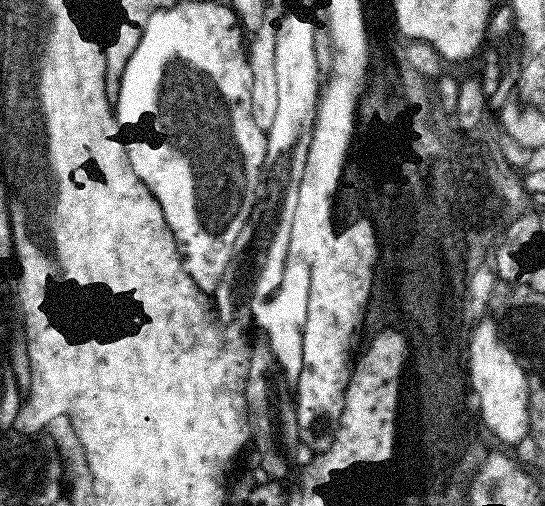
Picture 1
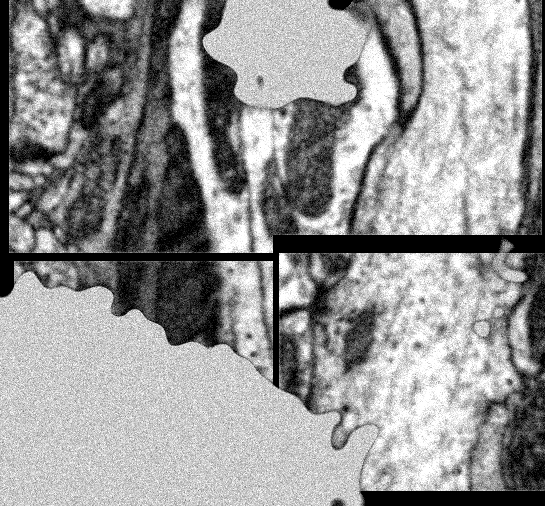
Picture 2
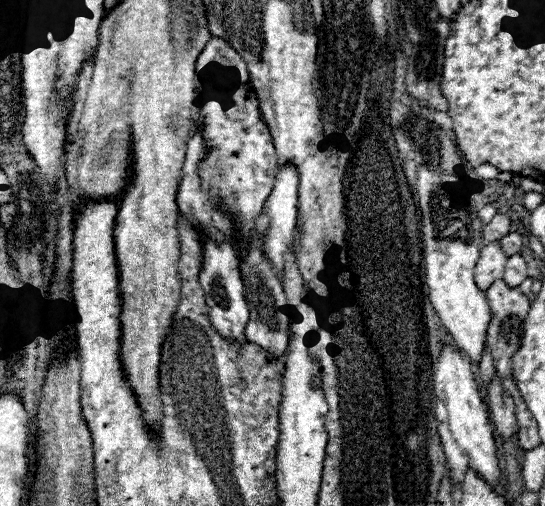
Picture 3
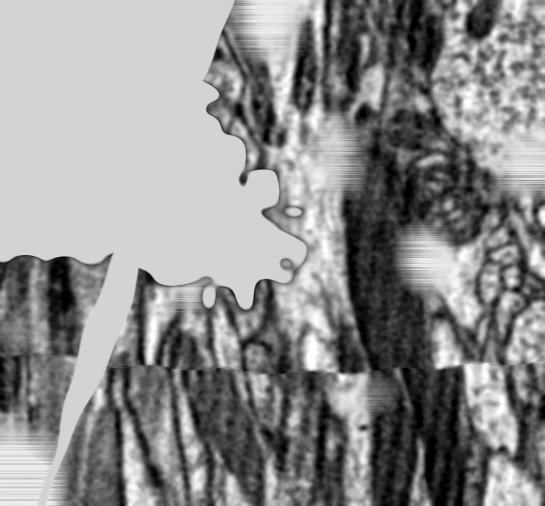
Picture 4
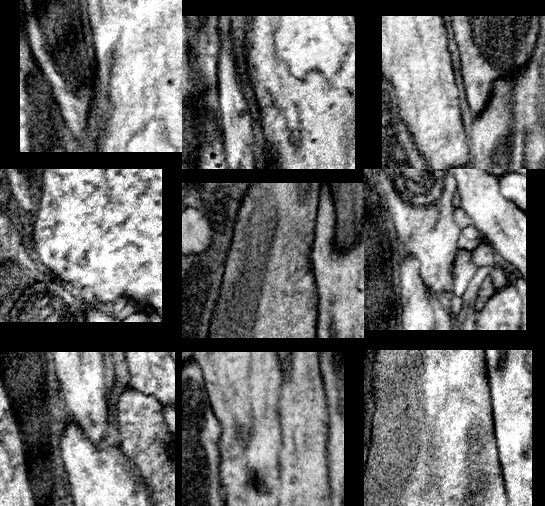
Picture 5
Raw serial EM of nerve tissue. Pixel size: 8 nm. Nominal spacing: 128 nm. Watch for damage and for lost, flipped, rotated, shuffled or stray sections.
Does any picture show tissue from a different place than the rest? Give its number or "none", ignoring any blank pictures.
none

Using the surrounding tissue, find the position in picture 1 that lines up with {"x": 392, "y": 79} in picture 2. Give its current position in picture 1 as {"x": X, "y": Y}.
{"x": 135, "y": 109}

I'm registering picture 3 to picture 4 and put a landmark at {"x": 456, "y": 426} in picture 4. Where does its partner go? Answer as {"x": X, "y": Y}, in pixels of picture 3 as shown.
{"x": 423, "y": 419}

